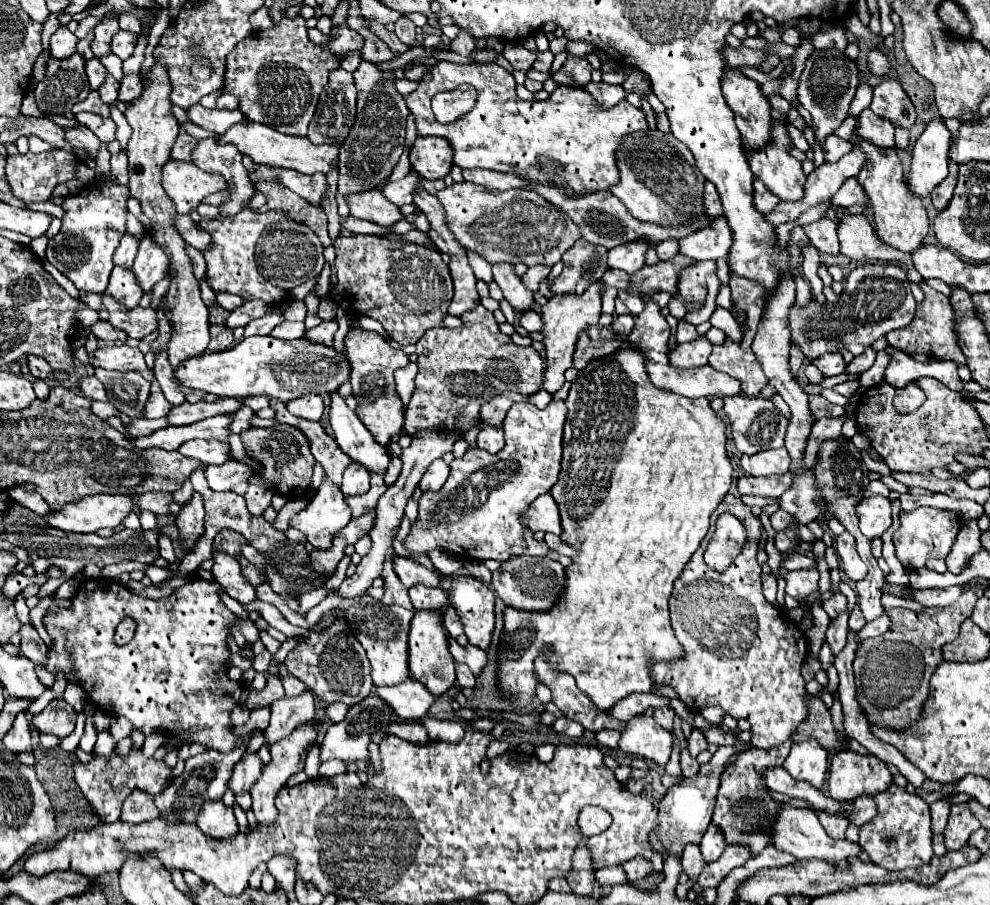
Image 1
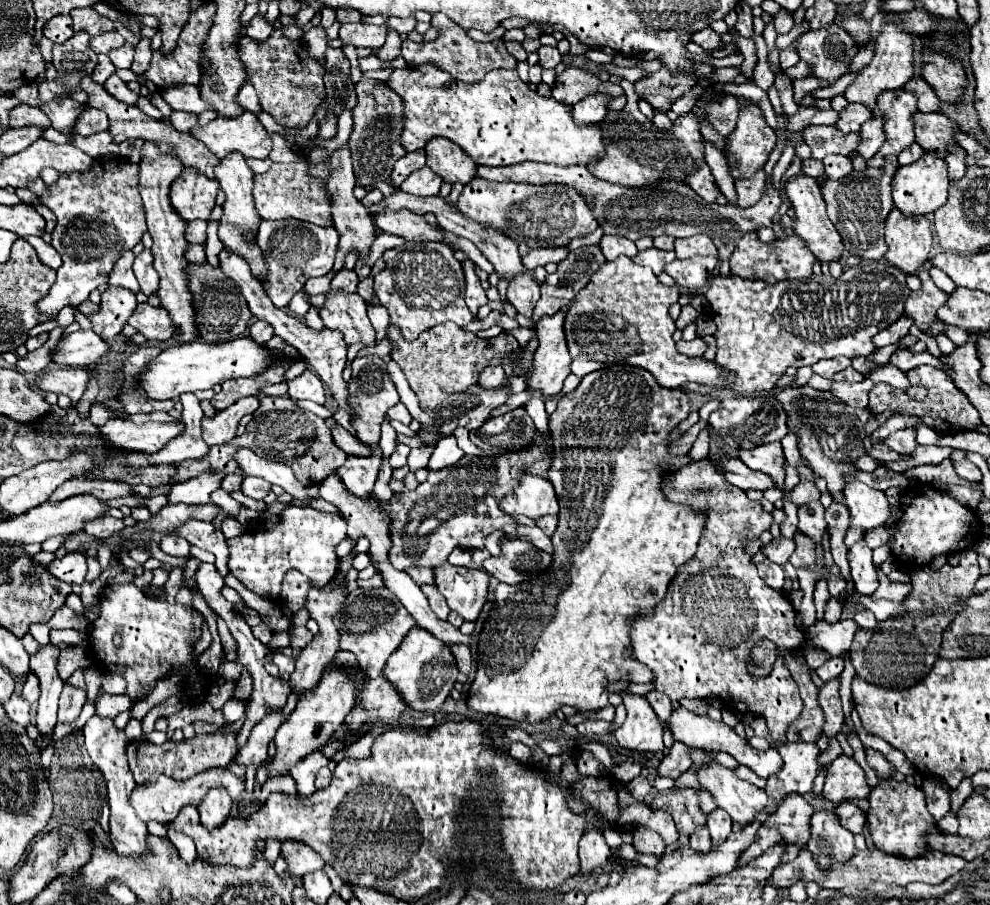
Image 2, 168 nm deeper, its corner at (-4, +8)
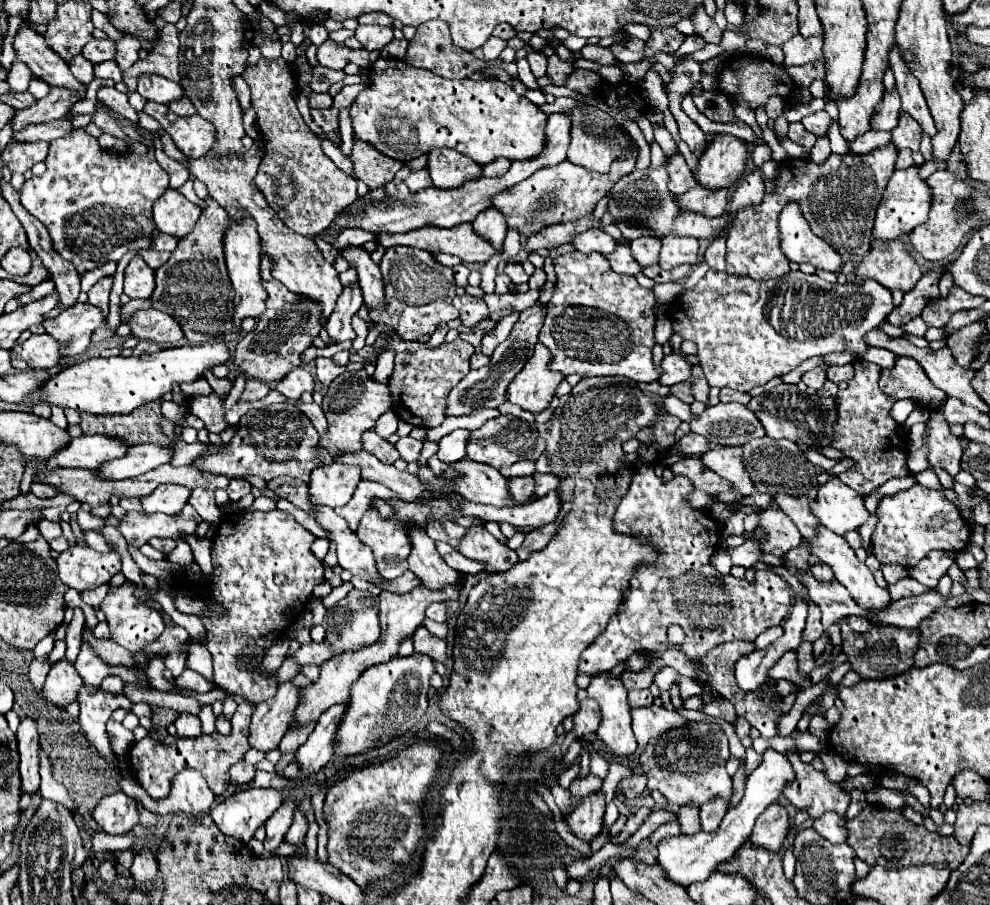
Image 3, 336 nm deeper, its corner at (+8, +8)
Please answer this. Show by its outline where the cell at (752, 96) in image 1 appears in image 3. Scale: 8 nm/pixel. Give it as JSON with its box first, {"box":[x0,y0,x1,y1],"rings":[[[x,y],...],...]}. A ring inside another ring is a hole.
{"box":[692,134,746,188],"rings":[[[718,134],[718,138],[710,146],[706,146],[702,156],[698,158],[698,166],[692,170],[692,174],[704,188],[730,188],[744,174],[746,158],[746,142],[730,134]]]}

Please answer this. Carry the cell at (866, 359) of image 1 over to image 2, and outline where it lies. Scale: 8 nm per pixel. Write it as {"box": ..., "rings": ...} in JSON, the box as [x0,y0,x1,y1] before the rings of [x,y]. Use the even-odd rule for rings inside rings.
{"box":[874,314,912,348],"rings":[[[902,314],[902,318],[898,318],[898,322],[890,324],[888,328],[884,328],[882,332],[878,332],[874,336],[874,346],[884,348],[888,344],[896,344],[900,338],[904,338],[908,334],[910,326],[912,326],[912,320],[906,314]]]}

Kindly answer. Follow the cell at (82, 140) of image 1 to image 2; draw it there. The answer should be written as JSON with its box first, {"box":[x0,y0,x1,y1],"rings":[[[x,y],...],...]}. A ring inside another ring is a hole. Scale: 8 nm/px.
{"box":[40,98,86,134],"rings":[[[60,98],[48,104],[40,106],[44,110],[44,114],[50,118],[52,126],[62,132],[62,134],[70,134],[70,130],[74,130],[74,122],[78,120],[78,116],[84,112],[86,106],[82,106],[80,102],[74,102],[70,98]]]}

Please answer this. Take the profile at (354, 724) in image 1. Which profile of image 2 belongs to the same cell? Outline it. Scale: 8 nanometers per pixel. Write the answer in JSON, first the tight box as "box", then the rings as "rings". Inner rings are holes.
{"box":[290,750,328,796],"rings":[[[316,750],[314,754],[308,754],[302,762],[298,762],[298,766],[294,766],[294,770],[290,770],[290,776],[296,780],[298,784],[298,794],[300,796],[310,796],[316,788],[314,788],[314,776],[316,772],[328,764],[328,758],[324,756],[322,750]]]}

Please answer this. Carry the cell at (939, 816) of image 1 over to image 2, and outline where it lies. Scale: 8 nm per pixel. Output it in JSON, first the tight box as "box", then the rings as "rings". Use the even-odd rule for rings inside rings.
{"box":[950,778,974,812],"rings":[[[970,778],[962,780],[962,782],[958,784],[958,788],[950,790],[950,804],[952,804],[950,812],[958,812],[958,810],[960,810],[960,806],[964,804],[964,800],[970,796],[970,792],[972,792],[972,790],[974,790],[974,788],[972,788],[972,784],[970,784]]]}

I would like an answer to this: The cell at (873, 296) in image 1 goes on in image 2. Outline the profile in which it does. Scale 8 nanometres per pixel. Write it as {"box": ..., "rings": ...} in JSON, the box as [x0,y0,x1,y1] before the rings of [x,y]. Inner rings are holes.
{"box":[706,260,910,394],"rings":[[[886,260],[860,262],[858,266],[848,268],[840,278],[832,276],[810,276],[806,280],[782,280],[776,284],[766,284],[760,280],[748,280],[740,276],[720,276],[716,274],[706,290],[706,298],[710,302],[710,314],[716,322],[716,362],[726,370],[736,372],[736,382],[732,390],[738,394],[766,392],[772,390],[776,380],[784,374],[788,366],[812,366],[822,358],[836,356],[868,356],[876,352],[872,338],[890,322],[896,322],[904,304],[910,296],[910,288],[906,286],[906,274],[896,266],[890,266]]]}

